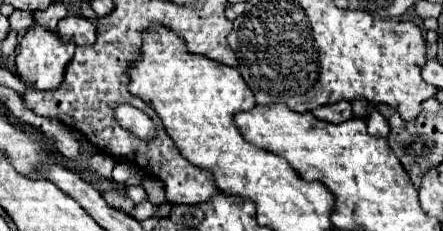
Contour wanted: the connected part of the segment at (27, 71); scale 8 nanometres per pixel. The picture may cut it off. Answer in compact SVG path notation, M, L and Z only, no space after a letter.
M34 23L20 39L18 55L16 55L16 71L24 81L32 83L40 91L56 89L64 77L64 67L68 65L68 61L74 55L74 49L76 49L76 43L72 43L72 39L64 41L58 31L50 31L42 25Z

